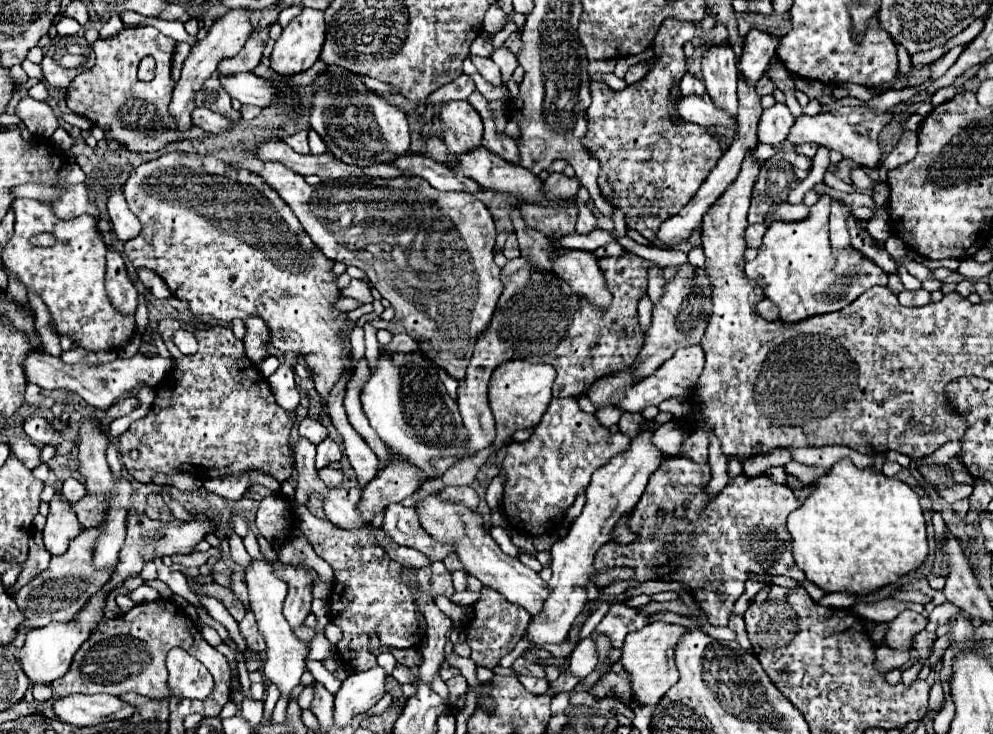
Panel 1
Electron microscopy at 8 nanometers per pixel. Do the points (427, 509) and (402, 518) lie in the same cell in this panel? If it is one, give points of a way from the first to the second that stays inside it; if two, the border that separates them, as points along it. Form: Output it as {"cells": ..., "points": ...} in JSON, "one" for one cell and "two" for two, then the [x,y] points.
{"cells":"two","points":[[415,508],[418,510],[418,515],[422,527],[432,537],[434,537],[436,541],[439,541],[440,543],[454,544],[455,553]]}

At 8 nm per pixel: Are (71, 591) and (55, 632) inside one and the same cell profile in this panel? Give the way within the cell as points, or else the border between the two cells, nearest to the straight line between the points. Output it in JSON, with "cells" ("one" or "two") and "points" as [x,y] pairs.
{"cells":"two","points":[[37,628],[49,625],[52,621],[64,622],[69,620],[69,618],[74,618],[77,610],[80,610],[81,606],[84,606],[90,597]]}

